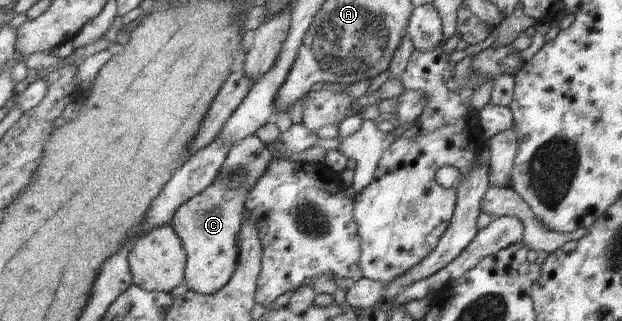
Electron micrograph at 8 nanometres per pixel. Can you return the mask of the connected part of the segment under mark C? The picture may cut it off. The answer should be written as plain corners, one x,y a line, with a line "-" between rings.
258,136
236,142
228,153
216,182
202,194
183,204
171,224
187,250
185,281
189,289
204,295
216,294
235,275
239,266
239,238
247,213
247,200
256,182
264,176
274,160
274,150

